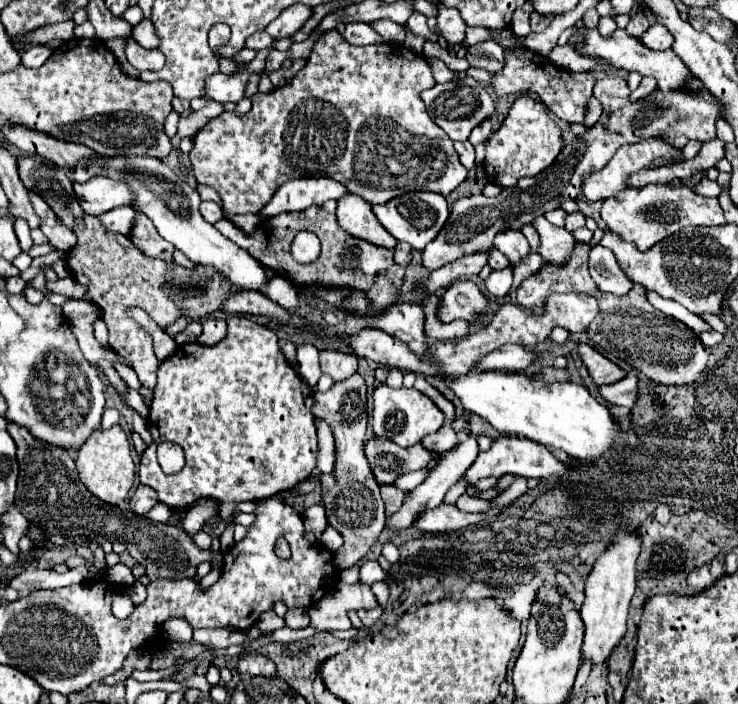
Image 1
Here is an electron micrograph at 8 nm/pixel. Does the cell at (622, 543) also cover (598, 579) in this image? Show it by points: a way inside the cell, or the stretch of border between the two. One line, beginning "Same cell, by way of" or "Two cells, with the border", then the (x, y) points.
Same cell, by way of (610, 561)

